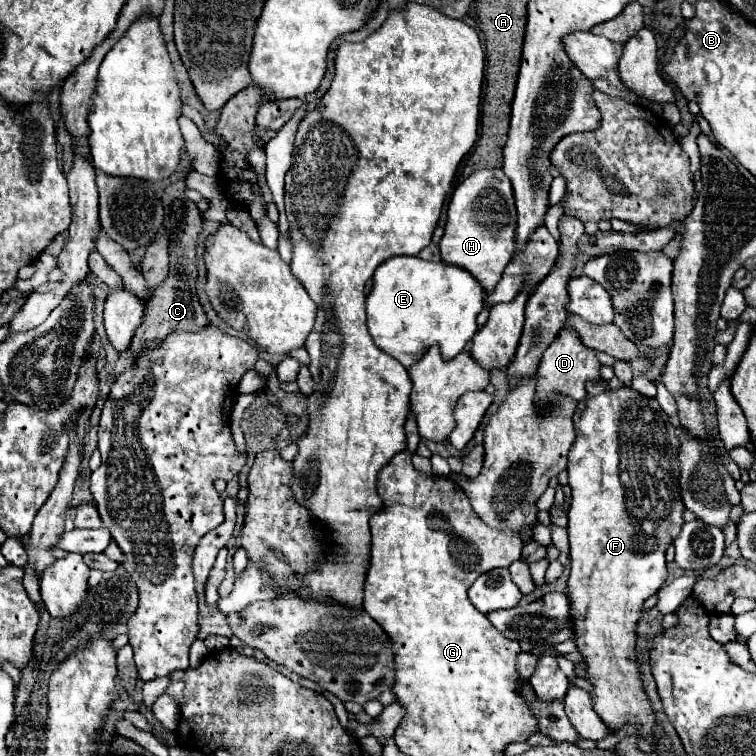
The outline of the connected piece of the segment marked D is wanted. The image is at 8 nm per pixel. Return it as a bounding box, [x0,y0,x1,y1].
[534,330,600,414]

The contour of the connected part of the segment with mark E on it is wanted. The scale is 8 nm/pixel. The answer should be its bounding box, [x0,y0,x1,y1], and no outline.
[366,256,486,368]

